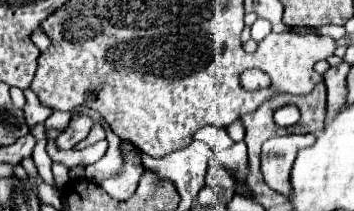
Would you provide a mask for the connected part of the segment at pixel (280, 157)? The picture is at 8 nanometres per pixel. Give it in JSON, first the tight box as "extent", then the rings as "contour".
{"extent":[260,135,316,193],"contour":[[[284,135],[284,137],[272,137],[262,145],[260,153],[260,169],[264,175],[264,181],[270,189],[276,189],[278,193],[290,191],[290,169],[296,159],[296,153],[312,145],[316,141],[316,135]]]}

